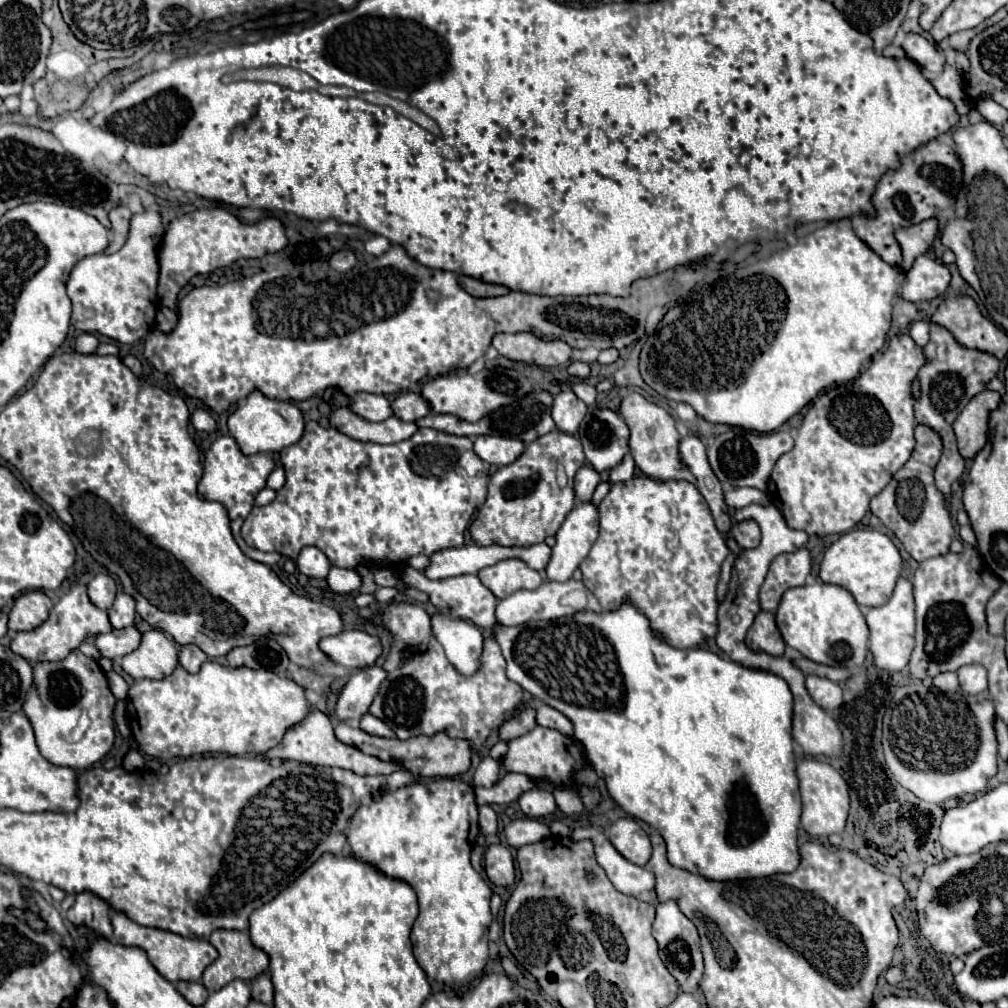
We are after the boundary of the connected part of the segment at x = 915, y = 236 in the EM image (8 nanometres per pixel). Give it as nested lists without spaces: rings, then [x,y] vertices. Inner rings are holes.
[[[936,219],[922,221],[920,225],[912,225],[908,229],[898,229],[894,233],[896,241],[900,243],[902,255],[904,255],[904,263],[902,263],[904,271],[908,271],[912,267],[912,263],[918,255],[924,255],[930,249],[932,241],[936,239],[936,233],[938,233]]]

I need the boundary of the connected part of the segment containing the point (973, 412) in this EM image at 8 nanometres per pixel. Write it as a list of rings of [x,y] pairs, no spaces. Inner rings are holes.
[[[984,389],[962,409],[954,421],[954,433],[958,437],[958,449],[964,459],[972,459],[984,445],[988,435],[988,417],[1000,403],[996,391]]]

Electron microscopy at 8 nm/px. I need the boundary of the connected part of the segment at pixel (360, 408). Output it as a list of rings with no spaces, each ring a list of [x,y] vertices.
[[[374,393],[352,395],[348,407],[366,421],[384,421],[392,415],[390,401],[384,395],[374,395]]]

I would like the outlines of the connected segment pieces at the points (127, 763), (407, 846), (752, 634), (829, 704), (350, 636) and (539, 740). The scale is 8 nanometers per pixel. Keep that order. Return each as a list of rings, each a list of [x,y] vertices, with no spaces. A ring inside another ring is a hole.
[[[130,749],[123,759],[122,766],[128,772],[143,770],[145,760],[142,753],[139,750]]]
[[[444,777],[430,783],[410,783],[380,801],[362,805],[348,825],[348,843],[354,857],[372,863],[388,877],[402,877],[418,895],[420,915],[412,929],[412,945],[418,965],[424,973],[442,985],[466,985],[482,975],[488,963],[488,925],[494,915],[490,911],[492,889],[482,875],[470,865],[470,851],[478,837],[478,805],[474,789],[460,779]]]
[[[760,611],[746,633],[746,645],[756,651],[766,651],[774,657],[784,655],[784,639],[776,625],[776,615],[770,611]]]
[[[806,677],[806,689],[816,705],[820,705],[826,711],[834,711],[842,705],[842,689],[838,683],[828,681],[824,677]]]
[[[342,631],[332,637],[324,637],[318,647],[330,661],[348,669],[362,669],[372,665],[382,655],[382,645],[376,637],[364,631]]]
[[[534,727],[522,737],[516,737],[508,743],[508,753],[502,757],[502,765],[506,771],[524,773],[532,779],[548,779],[554,787],[572,787],[574,771],[584,765],[584,749],[574,737],[566,737],[554,729]]]

